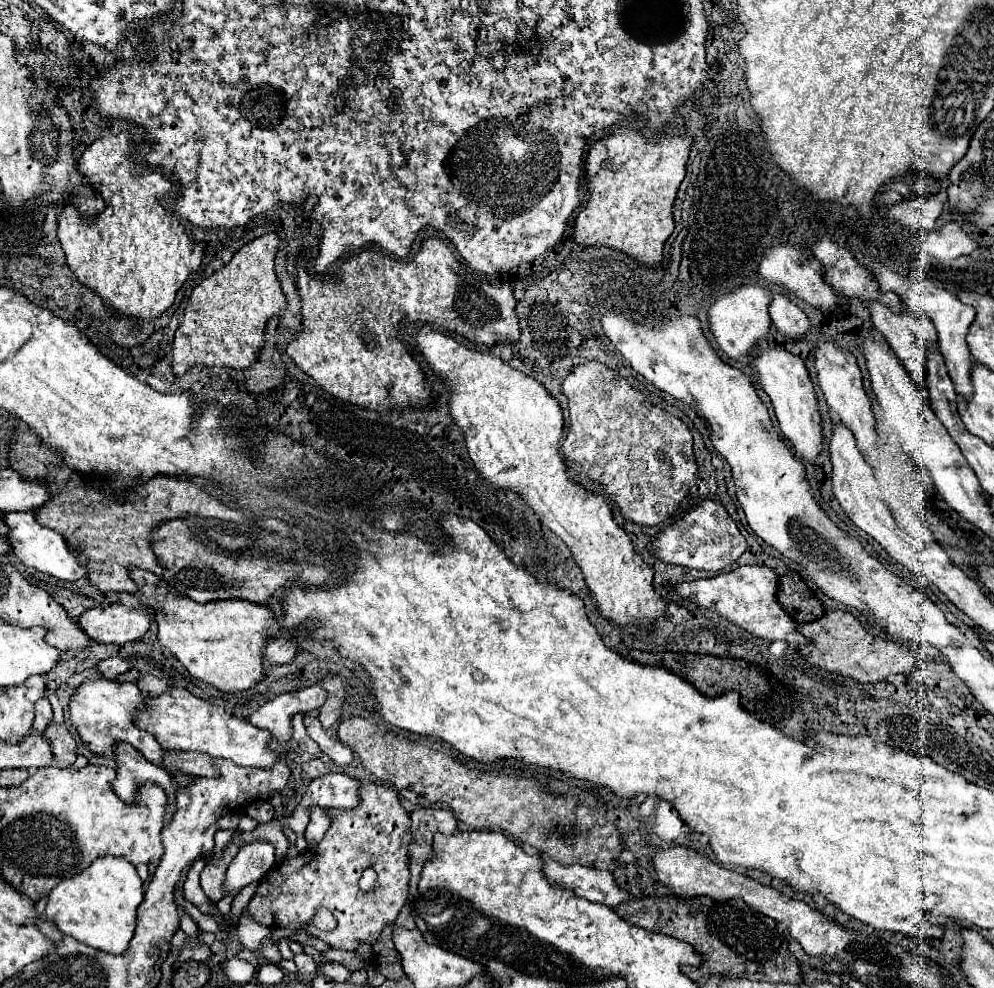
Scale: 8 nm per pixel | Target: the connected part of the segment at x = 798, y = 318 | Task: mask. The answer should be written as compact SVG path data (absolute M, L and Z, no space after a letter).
M773 292L773 300L769 304L769 316L771 324L787 338L799 338L809 330L809 322L805 312L789 300L785 294Z

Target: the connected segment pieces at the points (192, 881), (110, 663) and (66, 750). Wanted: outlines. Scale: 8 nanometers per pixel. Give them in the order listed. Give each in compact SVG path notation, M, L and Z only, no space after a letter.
M201 858L201 860L195 860L187 872L187 880L183 884L183 890L185 890L185 900L189 900L191 904L195 904L203 914L207 916L213 916L217 914L217 906L203 894L201 886L199 886L199 868L203 868L207 862Z
M107 658L99 664L99 670L103 674L103 678L109 678L109 680L117 680L119 674L131 670L131 662L125 660L125 658Z
M51 722L49 728L43 732L43 736L51 742L57 760L63 760L69 764L73 764L77 760L77 742L65 724Z

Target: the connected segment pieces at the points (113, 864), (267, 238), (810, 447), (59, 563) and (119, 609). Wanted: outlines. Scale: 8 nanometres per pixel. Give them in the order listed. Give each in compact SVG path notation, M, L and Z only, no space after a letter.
M103 856L81 874L61 880L51 890L45 916L63 934L73 936L77 942L111 954L121 954L135 934L137 906L143 902L143 896L143 882L137 876L135 866L119 856Z
M269 232L269 234L263 234L261 238L251 240L233 256L233 260L227 266L223 266L219 272L205 278L193 288L189 304L183 312L183 322L179 324L175 332L175 340L173 340L173 370L177 376L183 376L185 370L195 364L249 368L257 360L259 350L263 346L263 332L265 332L267 320L279 314L279 310L287 306L279 280L275 276L275 268L273 268L279 242L281 240L275 232Z
M767 348L757 354L751 354L751 366L759 374L759 382L761 382L763 390L767 392L767 396L771 398L775 416L779 420L781 434L793 444L793 448L805 460L813 462L817 458L817 454L821 452L823 434L821 434L821 416L819 416L815 390L809 380L803 360L783 348Z
M9 512L9 514L5 514L5 522L9 526L9 542L11 542L13 554L25 566L33 566L45 574L51 574L51 576L55 576L59 580L67 580L67 582L87 578L85 566L81 564L77 552L69 548L69 542L65 540L65 536L51 528L41 526L33 512Z
M117 602L83 612L77 624L95 642L125 644L143 638L153 620L155 610L147 606L131 608Z

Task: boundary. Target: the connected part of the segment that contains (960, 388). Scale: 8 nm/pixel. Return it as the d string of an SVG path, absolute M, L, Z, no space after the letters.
M911 280L909 284L909 292L907 292L907 300L909 304L905 304L905 308L913 314L919 314L919 316L925 316L929 318L935 328L937 328L937 344L939 344L939 350L945 358L945 364L947 364L947 370L949 370L949 376L955 384L955 392L959 394L971 394L973 392L973 386L971 386L971 378L969 378L969 370L971 370L971 354L969 354L969 348L967 348L967 332L969 332L969 326L975 318L975 310L973 306L969 304L963 304L955 294L951 294L949 290L943 290L943 288L937 288L933 286L929 280Z

